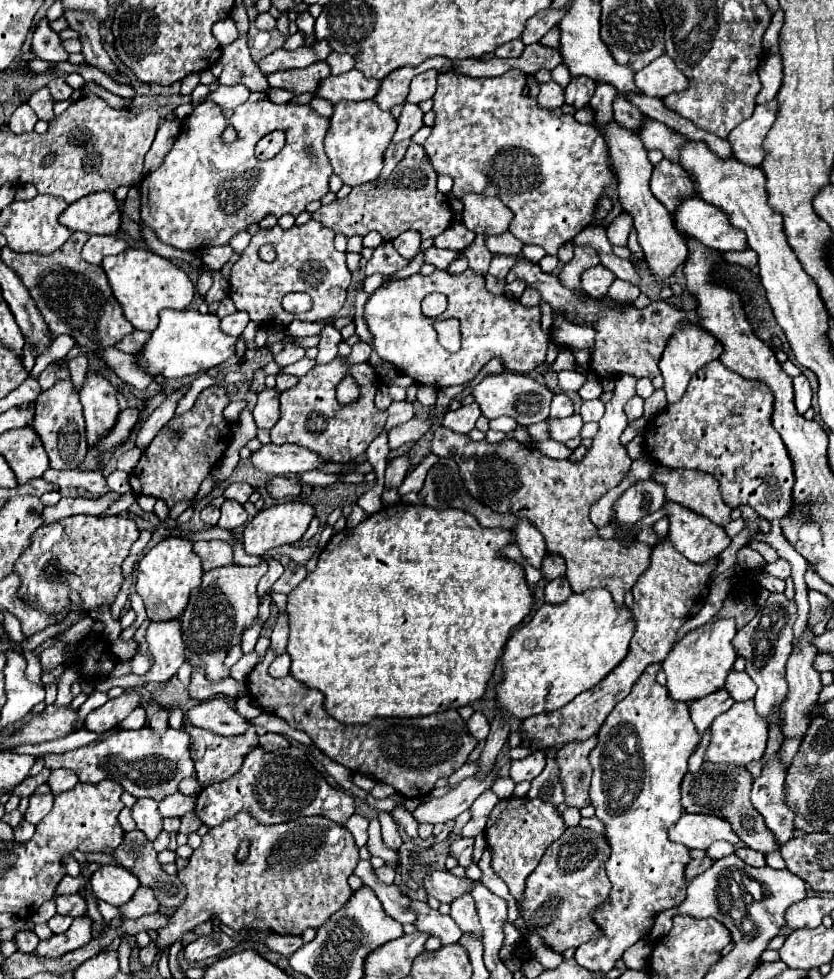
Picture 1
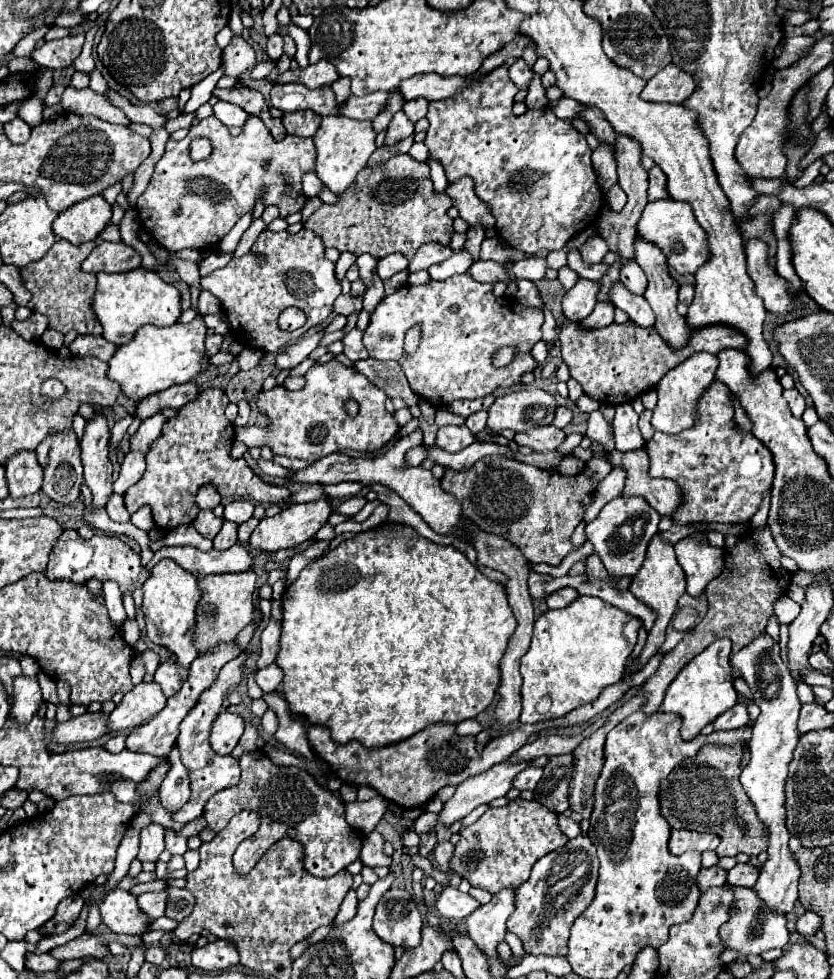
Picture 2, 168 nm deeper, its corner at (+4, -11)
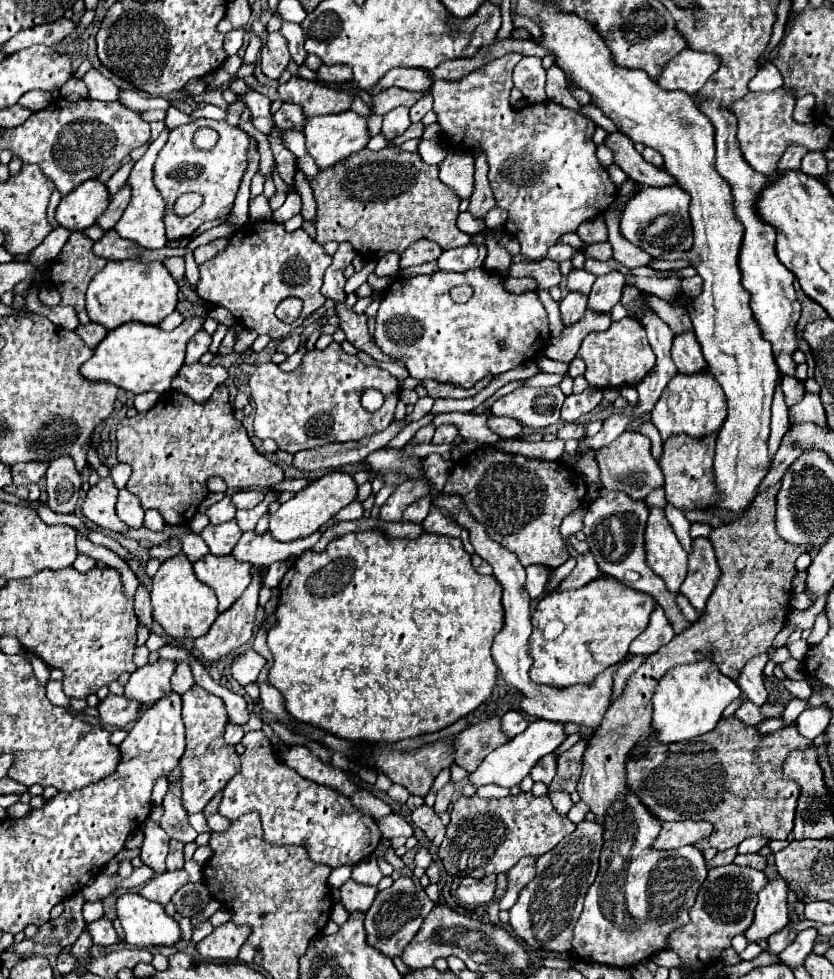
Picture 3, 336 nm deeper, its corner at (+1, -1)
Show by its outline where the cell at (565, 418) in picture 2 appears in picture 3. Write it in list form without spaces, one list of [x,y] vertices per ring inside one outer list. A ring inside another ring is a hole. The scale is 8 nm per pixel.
[[[588,386],[582,394],[572,394],[566,398],[564,406],[562,406],[562,420],[564,422],[576,422],[578,418],[582,418],[584,414],[592,412],[600,400],[602,400],[604,390],[602,388],[594,388]]]

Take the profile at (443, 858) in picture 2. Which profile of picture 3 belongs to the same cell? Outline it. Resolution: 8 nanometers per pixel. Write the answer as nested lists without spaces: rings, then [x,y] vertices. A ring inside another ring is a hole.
[[[420,806],[420,808],[416,808],[414,812],[412,812],[412,822],[414,822],[414,826],[418,826],[418,828],[422,828],[424,830],[424,834],[436,844],[436,846],[440,846],[442,844],[442,838],[444,838],[444,824],[442,824],[442,820],[436,816],[436,812],[434,812],[434,808],[430,808],[430,806]]]

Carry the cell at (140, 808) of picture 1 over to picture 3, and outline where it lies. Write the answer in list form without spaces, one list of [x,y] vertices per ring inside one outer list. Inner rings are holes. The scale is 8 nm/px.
[[[150,818],[144,822],[144,844],[140,850],[140,858],[144,866],[154,870],[154,876],[166,872],[166,856],[168,856],[168,834]]]

